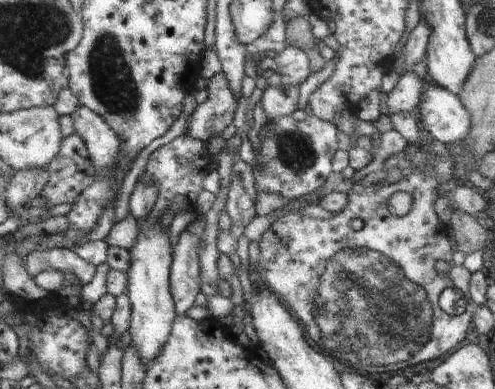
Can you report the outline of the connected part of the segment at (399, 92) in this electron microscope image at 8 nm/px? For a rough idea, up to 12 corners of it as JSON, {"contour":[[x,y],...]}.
{"contour":[[401,76],[387,97],[389,115],[417,111],[424,79]]}

